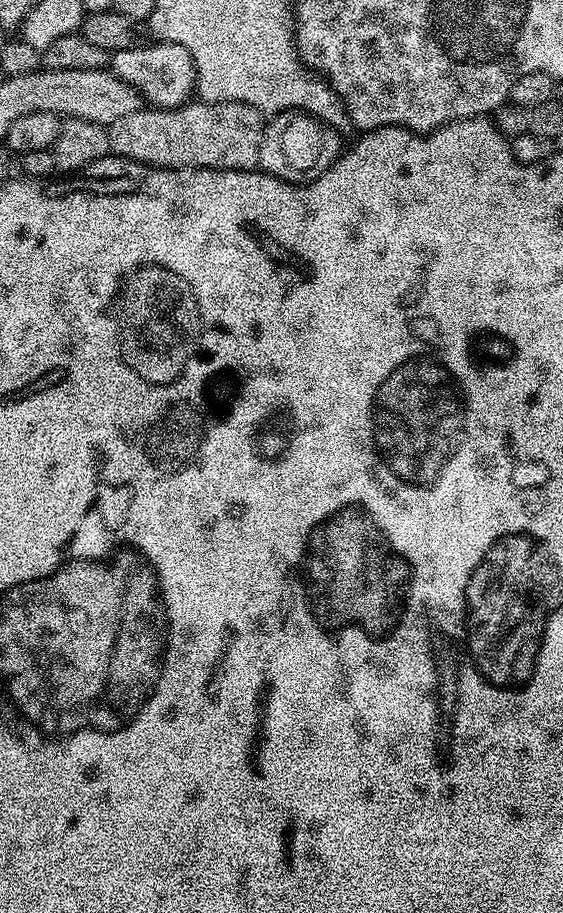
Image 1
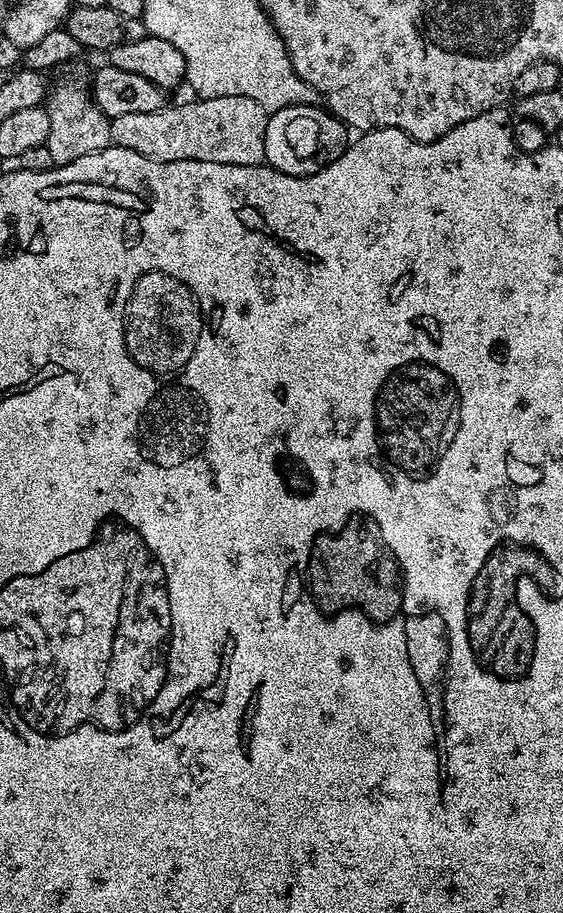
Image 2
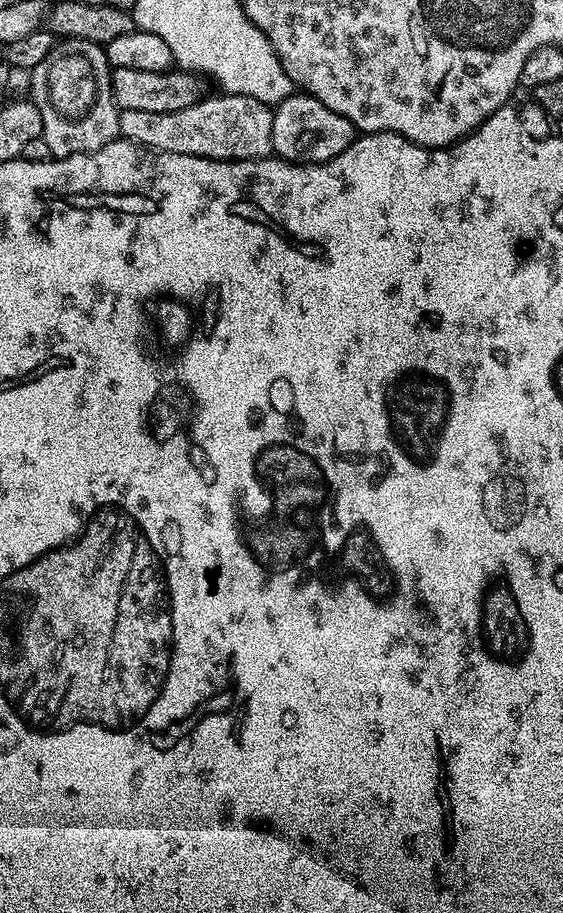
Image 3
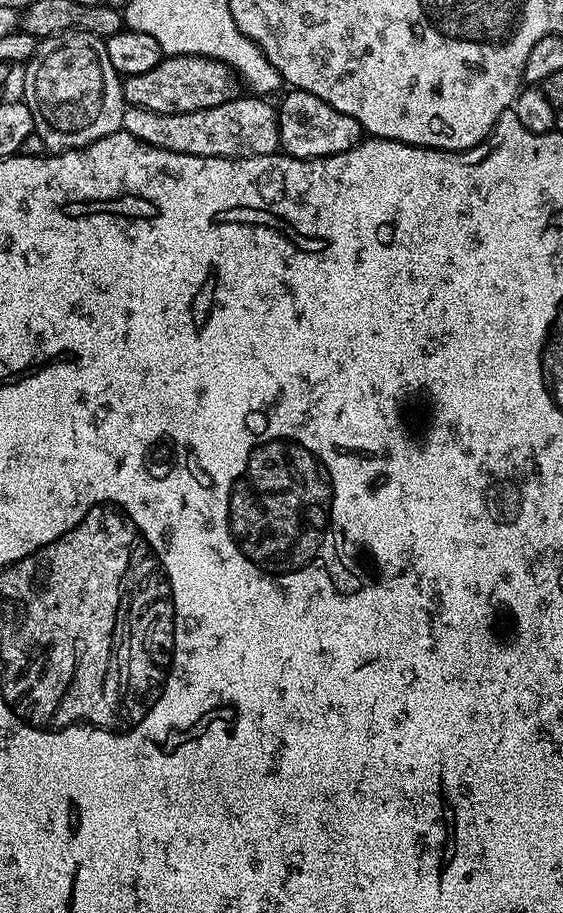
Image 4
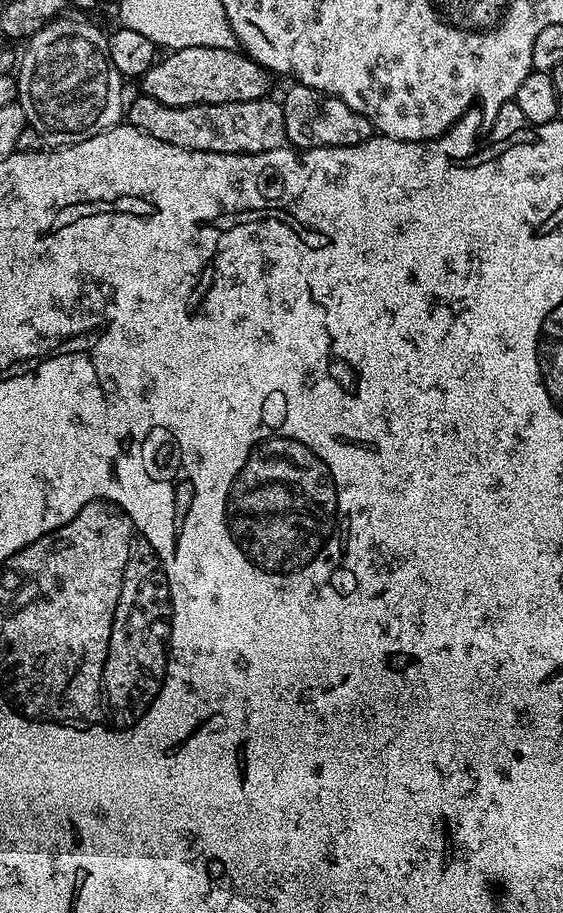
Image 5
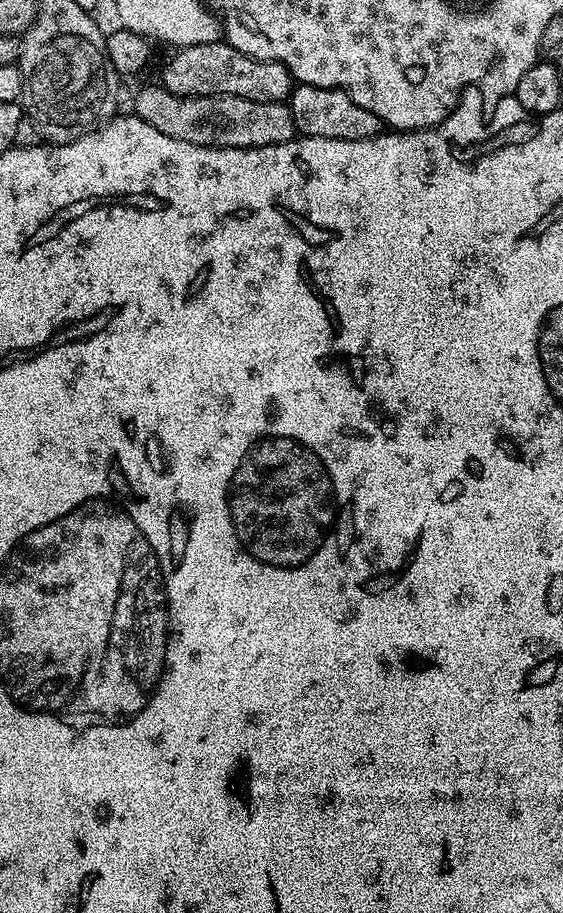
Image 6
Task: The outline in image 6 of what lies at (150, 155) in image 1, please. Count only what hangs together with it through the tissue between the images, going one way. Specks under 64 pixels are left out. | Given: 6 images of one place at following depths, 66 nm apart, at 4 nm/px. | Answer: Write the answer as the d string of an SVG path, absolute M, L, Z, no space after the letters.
M156 82L137 94L134 115L142 118L142 122L150 122L154 130L162 130L162 134L170 134L170 138L178 138L182 142L194 142L198 146L207 148L261 148L290 142L298 136L294 126L294 114L287 103L250 102L246 98L233 96L175 96Z

